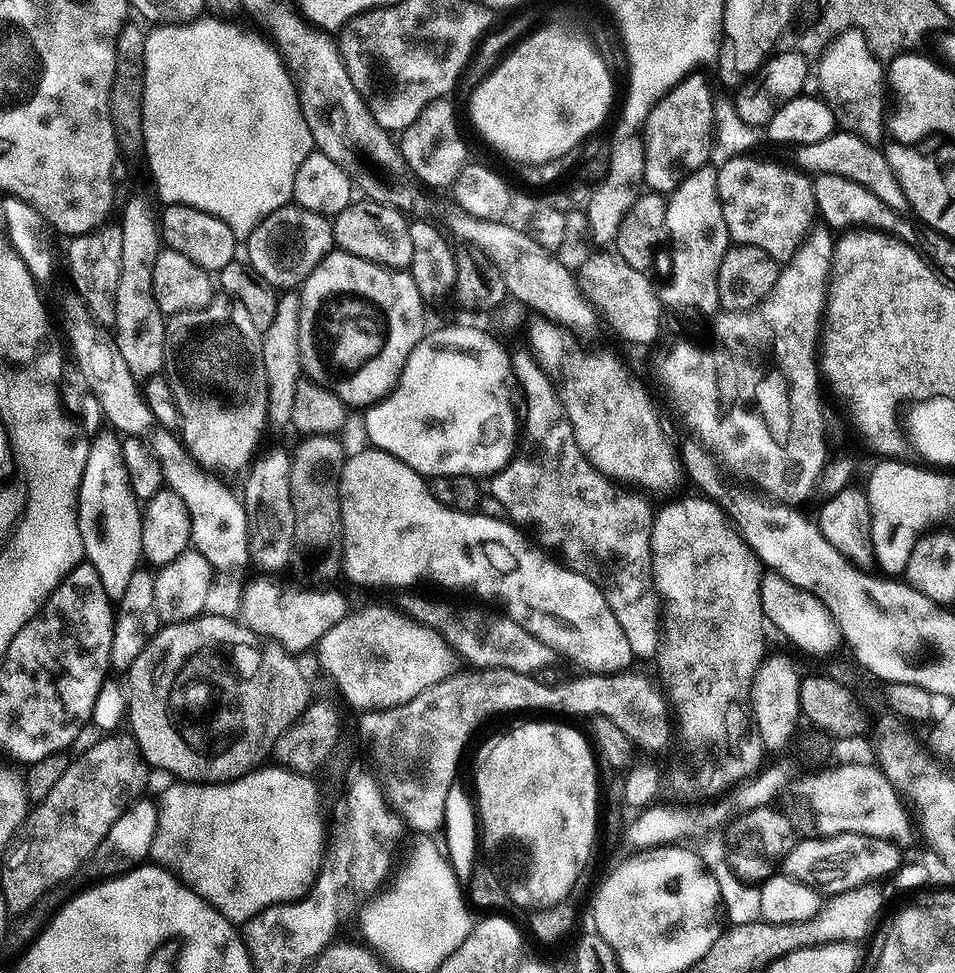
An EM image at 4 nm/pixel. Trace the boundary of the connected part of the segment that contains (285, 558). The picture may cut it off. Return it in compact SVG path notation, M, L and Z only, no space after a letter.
M272 448L264 457L252 461L244 480L242 499L248 515L248 546L251 563L265 568L265 573L276 574L294 560L294 506L290 498L290 466L292 458L289 449Z

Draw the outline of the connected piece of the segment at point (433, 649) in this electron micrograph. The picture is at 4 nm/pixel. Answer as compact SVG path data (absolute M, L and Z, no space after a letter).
M376 604L361 612L351 611L338 626L326 630L314 655L321 670L359 710L396 708L410 702L422 690L452 675L458 663L458 656L438 633L393 607L379 608Z

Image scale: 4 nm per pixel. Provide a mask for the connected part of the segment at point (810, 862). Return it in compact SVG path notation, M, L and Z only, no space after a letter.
M812 834L809 840L797 839L795 846L782 857L782 872L821 894L834 897L863 884L883 881L883 876L891 877L902 863L900 854L901 849L889 840L878 840L860 834Z

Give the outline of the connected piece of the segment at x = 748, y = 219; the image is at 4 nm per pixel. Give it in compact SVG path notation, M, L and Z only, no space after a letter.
M756 154L730 159L730 162L716 168L716 177L718 198L722 202L722 214L726 218L729 241L733 245L754 246L777 262L792 260L813 227L812 219L817 219L818 216L813 181L799 167L787 168L786 165L775 164L772 160L759 160Z

